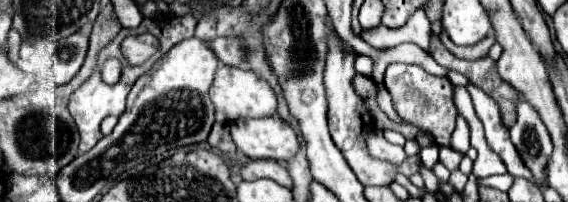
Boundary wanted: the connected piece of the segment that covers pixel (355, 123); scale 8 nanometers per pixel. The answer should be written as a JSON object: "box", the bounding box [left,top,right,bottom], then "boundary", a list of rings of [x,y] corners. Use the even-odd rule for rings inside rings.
{"box":[323,18,421,186],"boundary":[[[325,18],[325,24],[329,28],[329,46],[327,46],[327,60],[325,60],[325,72],[323,72],[323,84],[325,84],[325,94],[327,94],[327,120],[329,120],[329,132],[331,138],[335,142],[335,146],[341,150],[341,154],[345,156],[347,164],[351,166],[351,170],[355,172],[355,176],[359,178],[359,182],[363,186],[389,186],[393,182],[393,176],[397,172],[403,172],[407,178],[413,174],[419,174],[421,164],[419,164],[419,156],[409,156],[401,166],[393,166],[385,160],[377,160],[367,152],[367,144],[365,144],[365,136],[367,136],[367,124],[371,122],[371,116],[365,112],[365,104],[363,98],[355,92],[353,88],[353,76],[357,76],[355,70],[355,58],[357,54],[349,54],[341,48],[339,38],[333,30],[331,18]]]}

